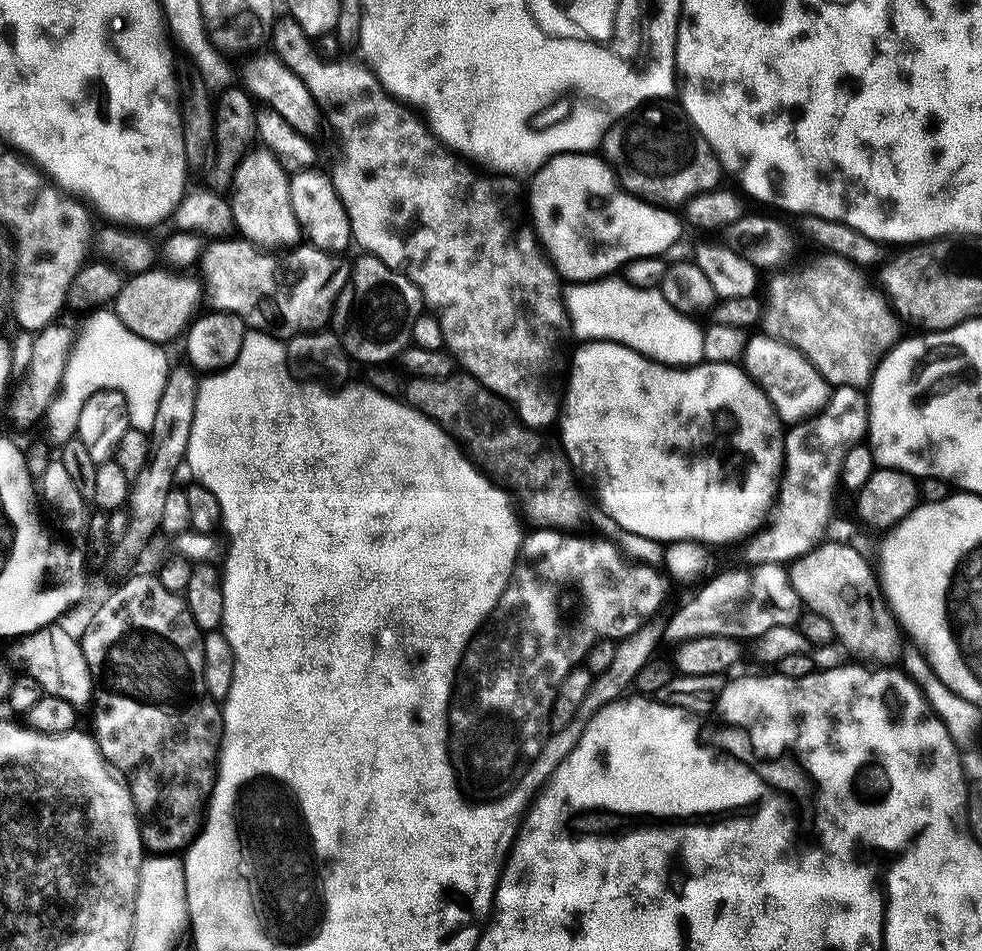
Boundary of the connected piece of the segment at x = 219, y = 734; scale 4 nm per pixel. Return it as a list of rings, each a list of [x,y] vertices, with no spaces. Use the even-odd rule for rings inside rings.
[[[156,574],[127,577],[123,583],[126,590],[122,596],[126,598],[130,616],[134,618],[134,624],[142,626],[142,630],[116,638],[104,650],[102,660],[96,666],[89,666],[92,675],[90,732],[105,760],[128,785],[136,814],[142,818],[140,837],[144,840],[145,849],[152,854],[176,854],[187,849],[204,823],[208,799],[216,784],[220,739],[224,736],[224,713],[218,701],[206,690],[202,674],[202,629],[194,622],[194,614],[190,614],[183,595],[168,590]],[[112,708],[122,708],[128,714],[132,712],[136,720],[116,720],[116,716],[110,716]]]

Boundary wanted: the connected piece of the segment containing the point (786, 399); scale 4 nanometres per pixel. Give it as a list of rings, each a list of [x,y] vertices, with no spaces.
[[[763,334],[749,335],[742,355],[742,367],[748,377],[768,395],[772,409],[785,425],[799,424],[815,416],[828,402],[830,385],[824,375],[801,352],[784,340]]]

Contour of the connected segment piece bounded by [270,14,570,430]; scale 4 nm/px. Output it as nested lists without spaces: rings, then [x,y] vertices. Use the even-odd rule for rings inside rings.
[[[284,14],[273,23],[270,33],[271,51],[297,76],[310,90],[314,98],[316,107],[320,109],[323,119],[328,120],[330,127],[336,131],[336,136],[340,139],[340,161],[333,168],[330,168],[332,185],[350,218],[350,230],[355,247],[360,247],[369,256],[376,256],[386,266],[390,266],[396,272],[402,275],[414,286],[424,297],[425,305],[429,309],[438,310],[440,325],[442,326],[442,338],[444,339],[444,348],[451,352],[453,360],[467,375],[482,386],[489,388],[495,396],[500,396],[512,405],[515,415],[521,424],[528,428],[543,430],[557,423],[558,417],[562,411],[562,397],[565,385],[562,381],[570,367],[570,325],[568,323],[568,311],[564,308],[564,293],[562,291],[562,280],[552,261],[544,254],[540,247],[535,231],[530,227],[526,219],[526,208],[522,203],[522,188],[520,192],[521,181],[515,176],[506,176],[495,174],[496,176],[472,176],[472,172],[467,168],[465,161],[451,148],[444,147],[438,137],[432,133],[432,129],[427,123],[409,105],[399,101],[395,96],[384,91],[380,84],[380,79],[371,68],[360,64],[347,64],[347,59],[337,58],[334,60],[323,60],[319,56],[313,37],[307,36],[298,26],[298,22],[291,16]]]

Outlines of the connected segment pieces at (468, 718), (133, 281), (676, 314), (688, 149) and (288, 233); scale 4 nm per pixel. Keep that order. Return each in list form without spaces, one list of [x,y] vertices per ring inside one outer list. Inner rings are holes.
[[[551,528],[532,530],[529,533],[529,536],[527,533],[523,537],[520,553],[516,558],[516,569],[512,572],[512,577],[502,594],[502,598],[497,602],[491,617],[484,621],[480,631],[473,636],[472,641],[468,643],[467,650],[464,651],[448,710],[448,751],[457,777],[465,785],[468,783],[472,788],[481,788],[484,792],[492,792],[491,794],[510,792],[512,785],[523,776],[525,766],[531,764],[537,754],[542,751],[543,744],[540,743],[544,740],[544,728],[546,732],[550,724],[552,699],[556,696],[556,688],[572,668],[585,663],[590,646],[599,640],[619,641],[621,638],[629,636],[641,624],[653,617],[651,615],[664,600],[665,577],[663,575],[661,575],[662,577],[658,576],[655,570],[651,568],[653,566],[651,563],[627,564],[623,554],[608,540],[587,540],[584,536],[576,536],[580,534],[565,534],[563,531]]]
[[[149,270],[129,275],[121,283],[118,290],[114,301],[114,311],[127,330],[132,331],[140,338],[148,339],[150,343],[164,346],[167,345],[167,340],[174,339],[176,335],[179,337],[187,329],[188,325],[192,323],[198,312],[196,306],[200,300],[202,302],[202,286],[197,279],[193,278],[191,280],[190,277],[186,276],[188,274],[173,274],[168,270],[163,270],[164,272],[156,271]]]
[[[623,278],[589,280],[588,292],[580,292],[580,332],[612,332],[612,340],[633,348],[657,364],[691,366],[705,359],[703,352],[704,332],[695,324],[691,315],[674,310],[656,288],[635,288]]]
[[[649,102],[631,112],[629,116],[624,116],[618,122],[614,122],[604,135],[602,156],[615,172],[621,188],[630,195],[644,200],[647,204],[683,206],[690,198],[721,187],[722,169],[710,142],[706,142],[706,138],[702,138],[702,134],[693,128],[683,111],[676,106],[673,108],[660,107],[664,106],[656,102]]]
[[[263,146],[253,147],[248,155],[241,158],[240,165],[230,176],[230,203],[235,231],[243,239],[265,250],[288,250],[301,243],[300,223],[298,218],[294,218],[294,210],[290,206],[289,179],[285,165]]]

